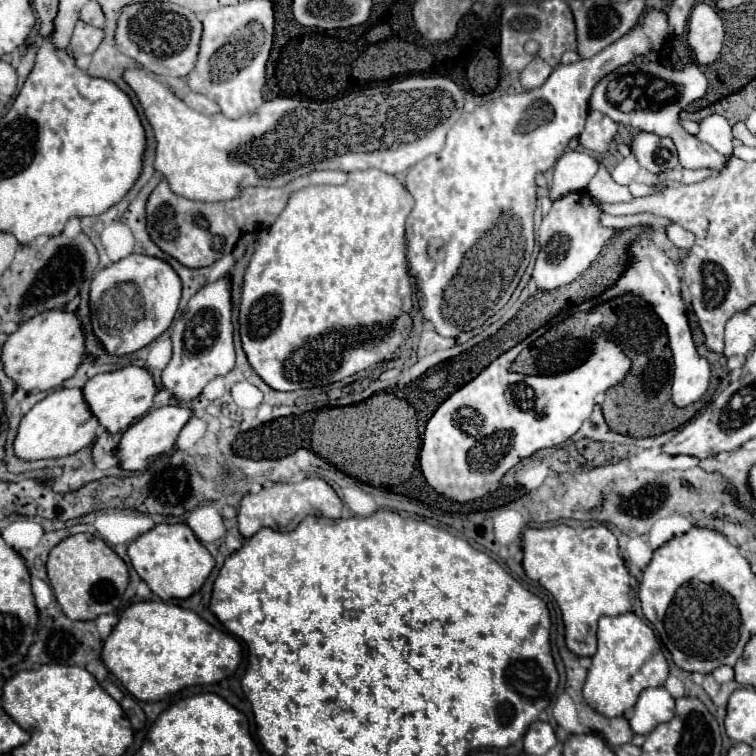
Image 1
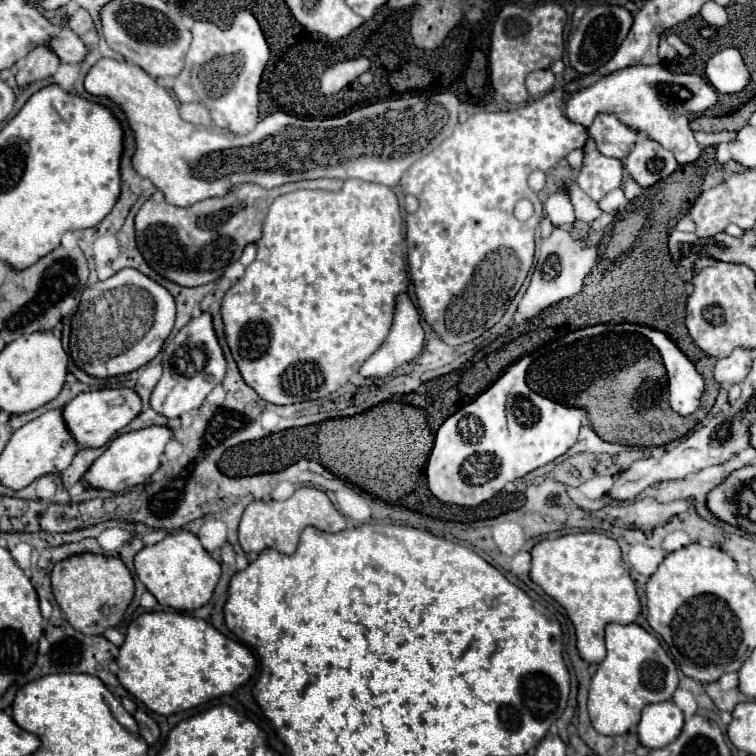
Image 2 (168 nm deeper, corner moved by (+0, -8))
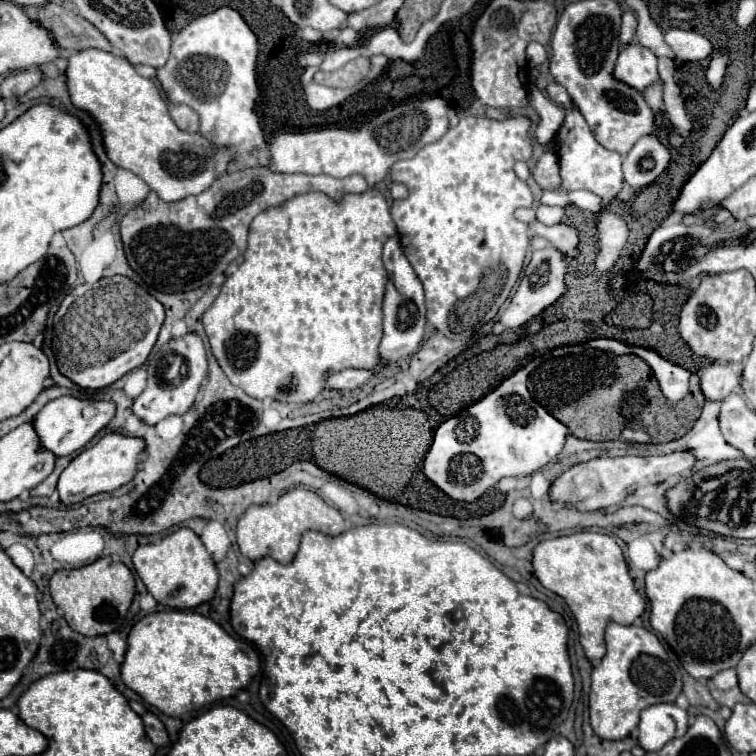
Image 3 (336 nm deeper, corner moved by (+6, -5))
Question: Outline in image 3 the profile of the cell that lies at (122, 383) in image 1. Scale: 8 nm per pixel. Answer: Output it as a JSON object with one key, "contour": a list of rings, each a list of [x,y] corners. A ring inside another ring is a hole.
{"contour":[[[61,396],[45,404],[33,418],[33,428],[39,436],[39,442],[45,450],[53,452],[55,456],[69,456],[81,450],[91,438],[103,430],[109,420],[115,416],[115,404],[105,400],[77,400],[73,396]]]}

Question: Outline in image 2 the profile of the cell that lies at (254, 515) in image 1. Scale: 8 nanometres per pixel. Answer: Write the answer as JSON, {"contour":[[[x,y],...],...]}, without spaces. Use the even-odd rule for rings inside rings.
{"contour":[[[299,487],[289,499],[285,501],[253,501],[243,511],[239,523],[239,543],[245,553],[261,553],[265,547],[277,549],[285,555],[295,553],[299,535],[305,527],[315,527],[327,533],[339,533],[345,529],[345,517],[333,507],[325,491],[315,487]]]}

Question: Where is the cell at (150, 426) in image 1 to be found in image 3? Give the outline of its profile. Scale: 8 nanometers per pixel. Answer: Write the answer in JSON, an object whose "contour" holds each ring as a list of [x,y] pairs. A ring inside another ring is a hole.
{"contour":[[[105,434],[97,444],[89,446],[81,454],[77,454],[69,466],[61,472],[59,482],[57,482],[57,492],[59,500],[65,506],[79,504],[89,496],[101,494],[101,492],[113,492],[119,486],[127,484],[137,468],[139,468],[139,456],[145,450],[145,442],[141,438],[131,438],[131,436],[121,436],[121,434]]]}

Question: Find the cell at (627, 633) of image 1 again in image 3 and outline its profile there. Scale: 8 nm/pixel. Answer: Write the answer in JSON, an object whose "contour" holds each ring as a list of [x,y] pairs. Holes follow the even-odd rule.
{"contour":[[[609,622],[605,630],[605,642],[607,642],[607,654],[591,674],[589,716],[597,736],[601,736],[603,740],[623,740],[639,724],[639,714],[643,708],[649,708],[659,702],[675,702],[675,698],[681,694],[683,682],[681,682],[681,672],[677,672],[677,664],[669,658],[659,638],[653,632],[645,630],[643,626],[635,626],[635,624],[623,626],[617,622]]]}

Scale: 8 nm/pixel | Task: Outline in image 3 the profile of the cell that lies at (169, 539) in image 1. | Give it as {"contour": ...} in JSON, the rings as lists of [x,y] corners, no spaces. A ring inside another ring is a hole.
{"contour":[[[179,528],[177,532],[165,536],[159,544],[139,546],[133,554],[133,566],[143,584],[147,586],[149,594],[159,604],[169,608],[195,608],[211,600],[217,590],[217,566],[205,550],[201,538],[189,528]]]}

